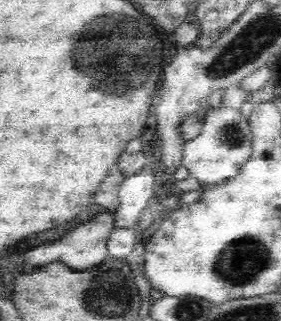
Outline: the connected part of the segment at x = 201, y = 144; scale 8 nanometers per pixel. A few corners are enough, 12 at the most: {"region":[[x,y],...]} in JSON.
{"region":[[213,107],[181,163],[200,184],[234,180],[253,157],[240,107]]}

